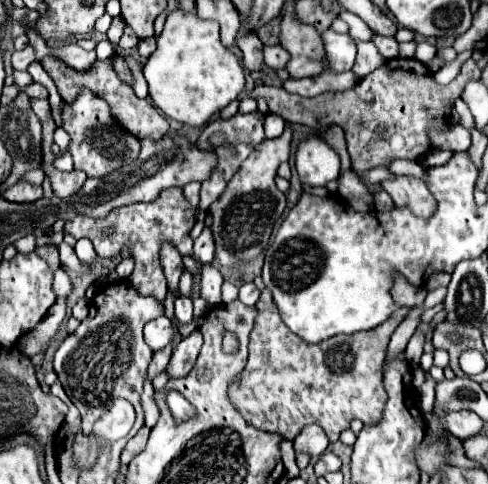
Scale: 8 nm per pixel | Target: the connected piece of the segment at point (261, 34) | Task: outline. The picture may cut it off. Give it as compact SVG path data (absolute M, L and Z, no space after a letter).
M274 18L270 24L266 24L264 28L260 28L256 34L258 34L258 38L260 38L264 44L278 44L280 18Z

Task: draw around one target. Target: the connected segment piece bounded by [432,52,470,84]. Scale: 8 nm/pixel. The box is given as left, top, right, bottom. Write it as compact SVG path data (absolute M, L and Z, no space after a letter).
M466 52L458 54L458 56L456 56L456 60L452 60L452 62L444 64L444 68L440 68L436 74L432 74L432 76L434 76L434 80L436 80L438 84L448 84L448 82L452 82L452 80L460 74L460 66L462 66L468 58L470 58L470 56L466 56Z

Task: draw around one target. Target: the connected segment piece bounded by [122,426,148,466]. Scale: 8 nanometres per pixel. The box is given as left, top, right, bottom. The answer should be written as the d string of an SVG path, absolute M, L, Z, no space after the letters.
M144 426L132 440L128 440L128 444L126 444L124 452L122 452L122 466L128 466L130 460L132 460L136 454L140 454L140 452L144 450L146 440L148 440L148 428Z

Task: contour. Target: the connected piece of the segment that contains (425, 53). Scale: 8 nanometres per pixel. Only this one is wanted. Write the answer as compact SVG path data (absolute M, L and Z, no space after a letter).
M416 34L414 40L416 42L415 58L424 64L428 63L436 55L437 48L422 35Z

